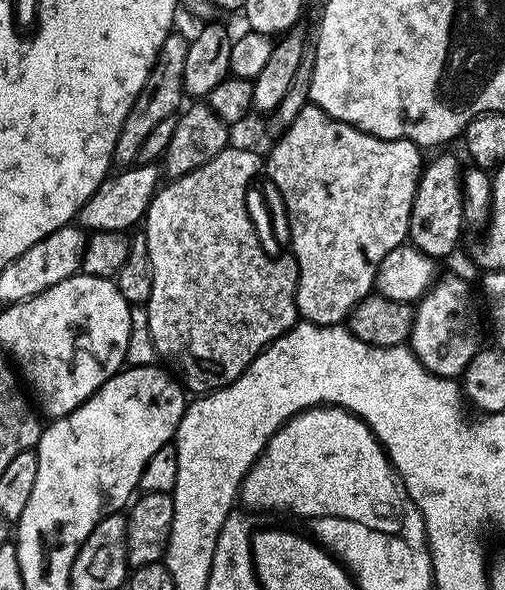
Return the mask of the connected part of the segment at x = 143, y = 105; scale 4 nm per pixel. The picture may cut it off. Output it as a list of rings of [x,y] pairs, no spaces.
[[[176,30],[169,32],[166,42],[162,42],[162,50],[158,50],[158,58],[146,78],[146,86],[142,86],[138,98],[134,98],[134,106],[130,106],[130,114],[126,114],[126,122],[118,134],[118,142],[114,146],[112,155],[117,165],[135,165],[138,150],[142,150],[142,142],[146,142],[150,130],[154,130],[154,126],[158,126],[162,118],[176,116],[181,107],[180,99],[185,99],[184,71],[186,70],[186,50],[189,37],[179,36],[178,32]]]

